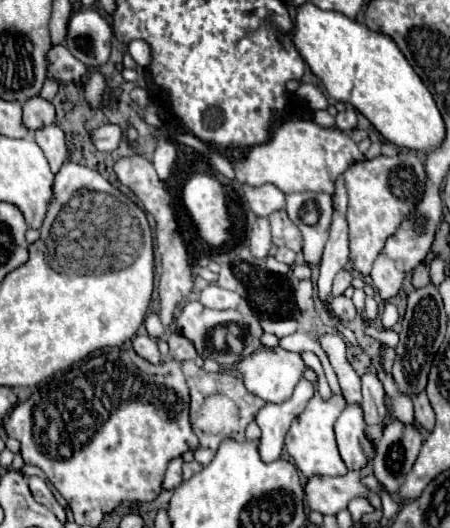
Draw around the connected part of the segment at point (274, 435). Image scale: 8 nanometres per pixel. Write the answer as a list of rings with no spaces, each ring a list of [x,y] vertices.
[[[301,378],[299,384],[295,386],[293,396],[287,402],[281,404],[265,404],[259,414],[257,414],[257,424],[261,428],[261,444],[259,444],[259,454],[263,456],[263,462],[273,462],[281,456],[283,450],[283,438],[295,420],[299,416],[307,402],[313,398],[315,386],[311,380]]]

